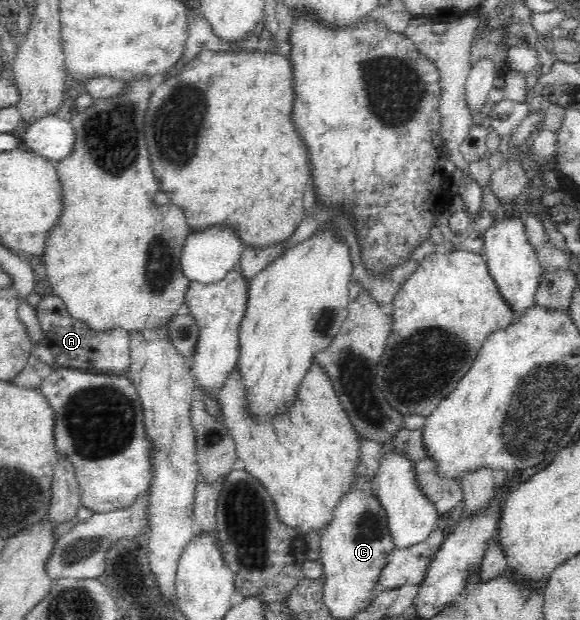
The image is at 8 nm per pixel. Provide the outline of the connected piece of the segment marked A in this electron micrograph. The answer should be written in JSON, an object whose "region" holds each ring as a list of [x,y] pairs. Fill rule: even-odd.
{"region":[[[55,292],[43,295],[36,310],[42,332],[45,334],[44,344],[49,347],[55,357],[55,367],[75,368],[92,373],[111,372],[127,375],[129,338],[128,331],[123,327],[115,326],[102,332],[89,328],[89,324],[85,321],[69,314],[65,302]]]}

